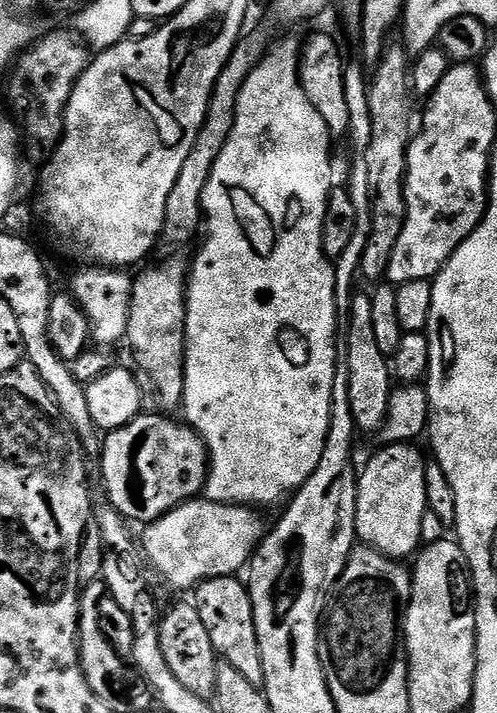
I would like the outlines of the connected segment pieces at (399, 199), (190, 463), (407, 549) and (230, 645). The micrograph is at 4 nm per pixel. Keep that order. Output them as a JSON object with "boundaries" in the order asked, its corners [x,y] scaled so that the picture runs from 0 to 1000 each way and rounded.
{"boundaries":[[[[783,65],[773,69],[773,79],[765,83],[763,90],[755,91],[753,100],[746,102],[744,116],[740,119],[740,142],[744,143],[744,171],[748,173],[748,187],[744,188],[744,210],[736,210],[736,238],[744,244],[744,300],[748,302],[744,313],[738,316],[740,338],[732,342],[732,355],[724,359],[724,381],[740,393],[757,393],[748,396],[765,396],[775,391],[781,369],[785,367],[785,356],[793,356],[793,345],[801,345],[801,334],[809,328],[809,317],[817,306],[817,278],[813,276],[813,248],[821,245],[821,203],[829,201],[833,189],[833,174],[829,180],[829,140],[833,142],[833,130],[829,128],[829,115],[825,111],[825,80],[811,66]]],[[[284,581],[254,597],[215,607],[197,647],[217,689],[215,705],[252,731],[276,729],[282,738],[302,736],[362,707],[396,700],[419,677],[423,647],[408,614],[376,593],[352,595],[336,582],[320,582]]],[[[835,621],[773,623],[740,645],[716,675],[716,755],[726,764],[751,769],[789,785],[807,788],[835,781],[849,767],[849,721],[861,717],[857,704],[857,659],[861,651]]],[[[441,808],[410,813],[390,826],[390,846],[398,861],[406,861],[406,874],[423,889],[423,900],[431,900],[437,921],[449,930],[471,934],[471,940],[479,940],[479,945],[487,945],[495,957],[523,962],[531,958],[531,941],[523,902],[511,878],[507,840],[497,823],[479,815],[475,808]]]]}

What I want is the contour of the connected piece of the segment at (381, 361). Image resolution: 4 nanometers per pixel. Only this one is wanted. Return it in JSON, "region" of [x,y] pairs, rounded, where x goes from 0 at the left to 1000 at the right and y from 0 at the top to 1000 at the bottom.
{"region":[[[720,412],[708,428],[696,432],[704,446],[704,468],[698,473],[698,509],[704,512],[704,575],[718,602],[726,606],[759,607],[771,599],[775,583],[783,575],[783,558],[793,543],[783,504],[761,489],[755,478],[751,440],[746,439],[746,417]]]}

